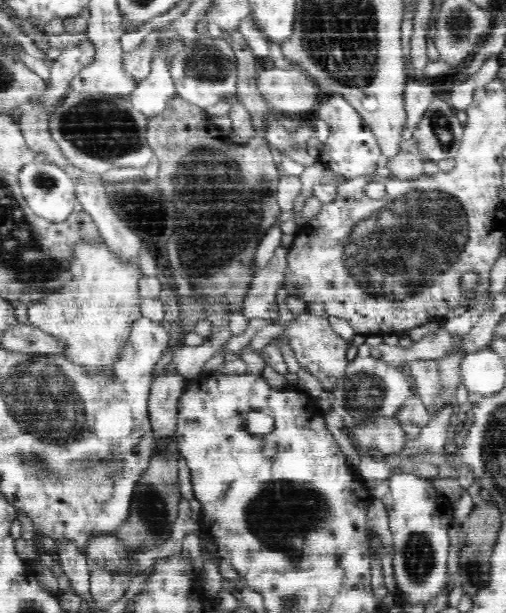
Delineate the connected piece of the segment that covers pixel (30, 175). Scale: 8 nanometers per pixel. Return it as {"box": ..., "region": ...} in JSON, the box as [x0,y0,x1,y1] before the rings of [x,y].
{"box":[20,162,74,222],"region":[[[32,162],[20,170],[20,184],[32,214],[62,222],[74,212],[74,184],[56,164]]]}

